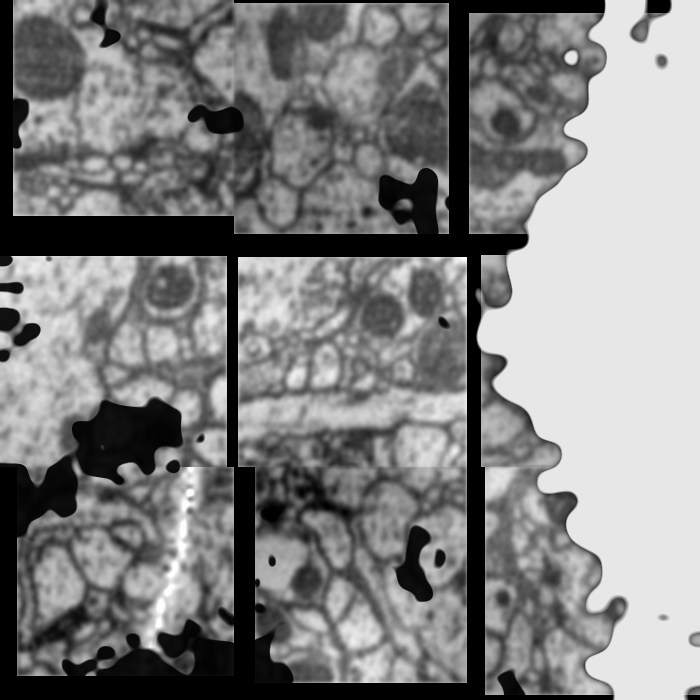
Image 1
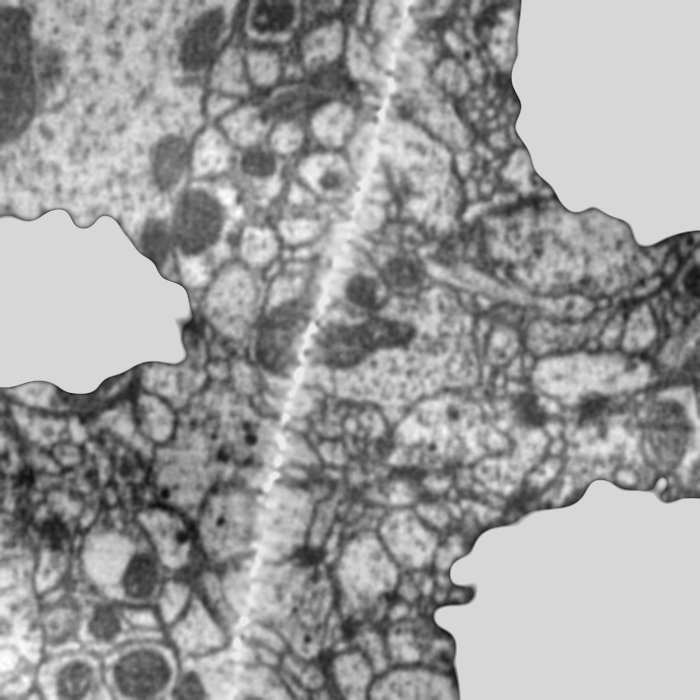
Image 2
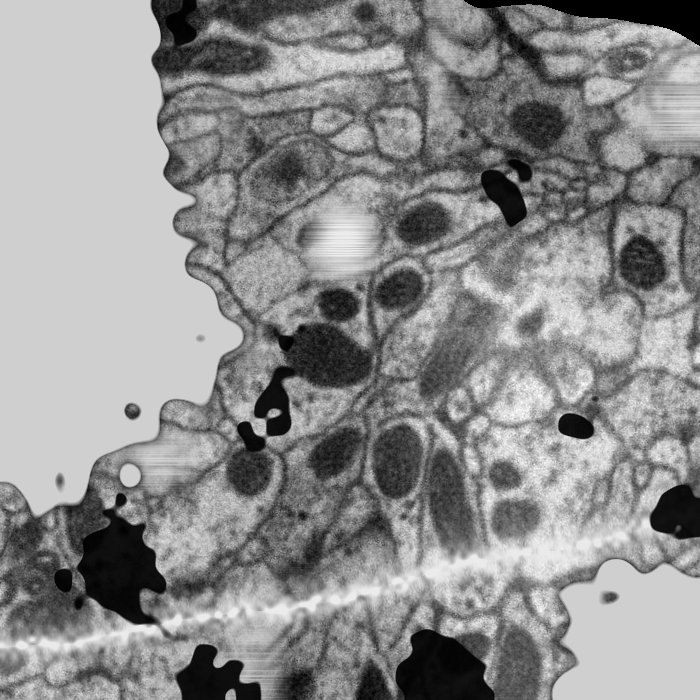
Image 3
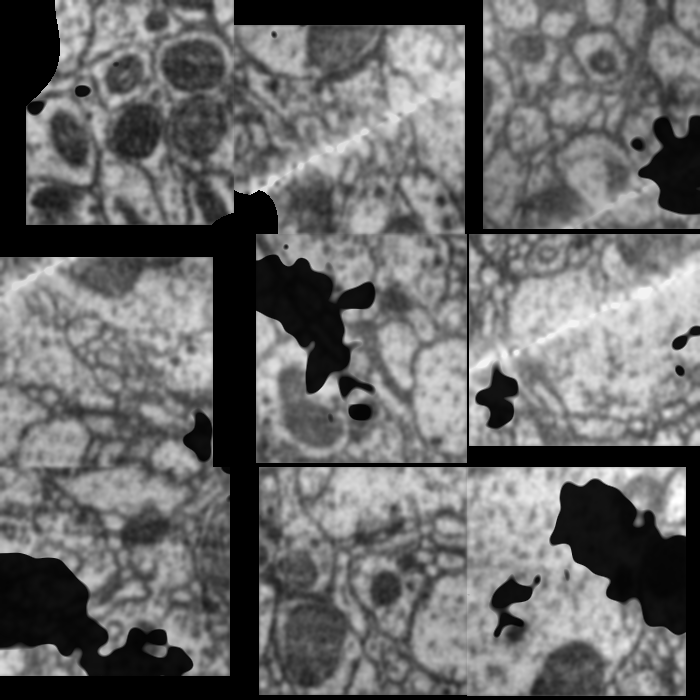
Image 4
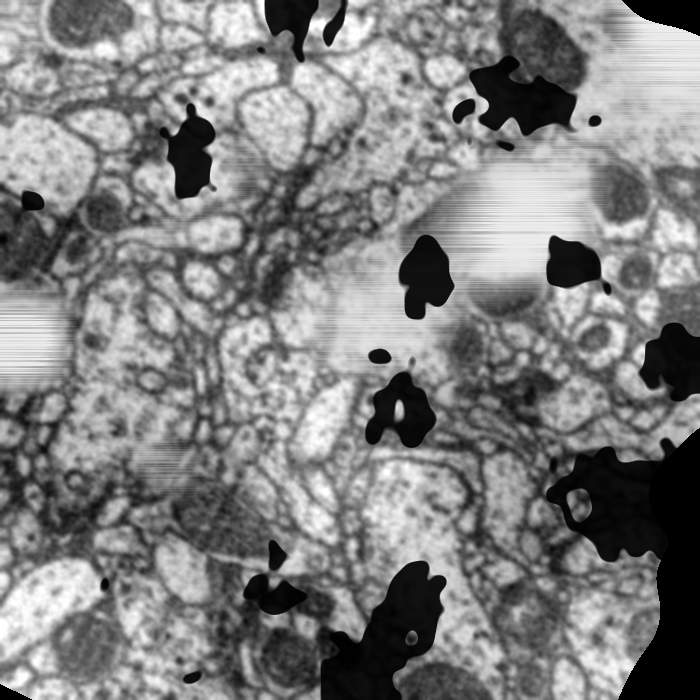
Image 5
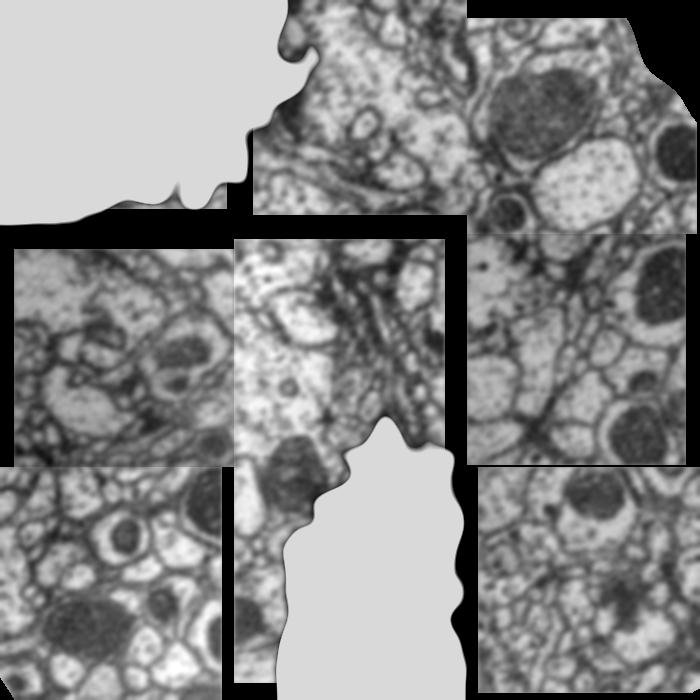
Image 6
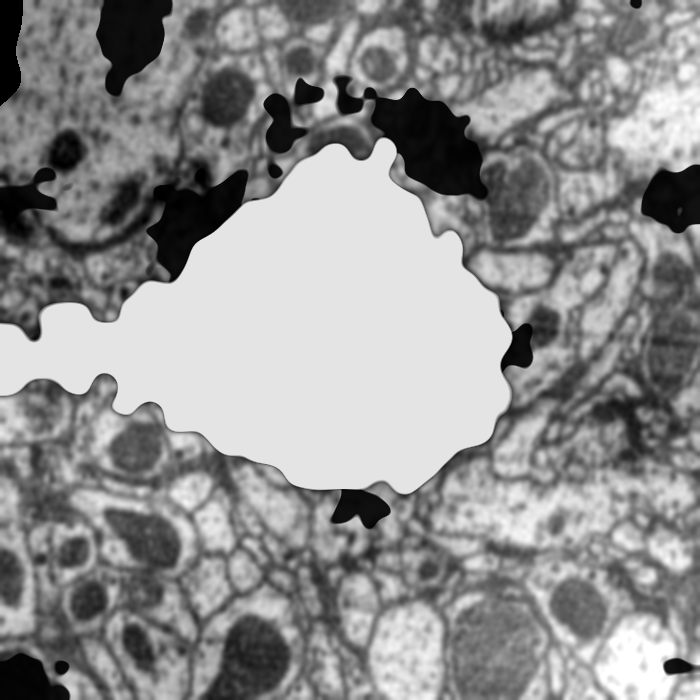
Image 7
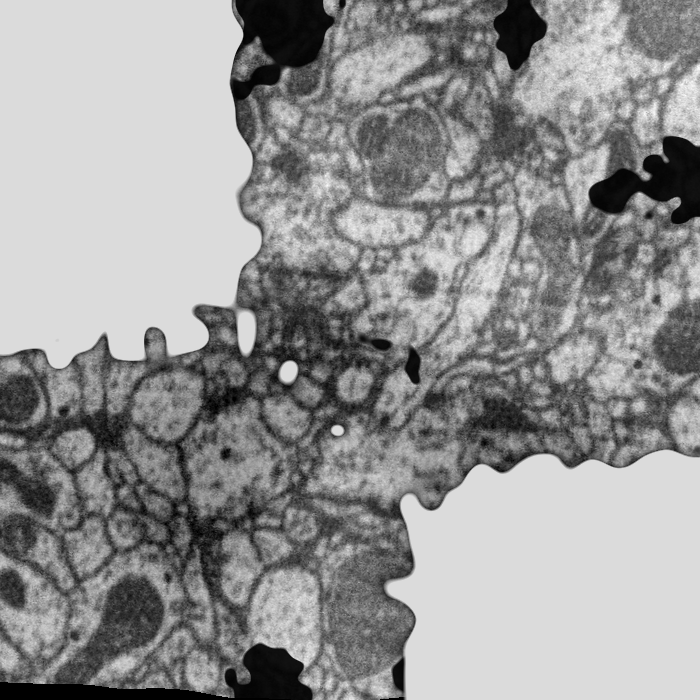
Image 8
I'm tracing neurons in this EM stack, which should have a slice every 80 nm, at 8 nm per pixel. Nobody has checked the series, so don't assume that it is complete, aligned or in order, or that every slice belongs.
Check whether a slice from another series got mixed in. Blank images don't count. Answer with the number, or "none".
3

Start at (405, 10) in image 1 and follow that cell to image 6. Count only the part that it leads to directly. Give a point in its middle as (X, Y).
(178, 550)

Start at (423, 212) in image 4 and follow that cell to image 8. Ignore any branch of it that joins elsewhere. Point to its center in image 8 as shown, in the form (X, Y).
(60, 375)

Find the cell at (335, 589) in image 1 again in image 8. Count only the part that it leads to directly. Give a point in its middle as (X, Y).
(74, 446)

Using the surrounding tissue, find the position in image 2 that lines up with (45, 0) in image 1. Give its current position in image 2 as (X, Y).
(591, 463)

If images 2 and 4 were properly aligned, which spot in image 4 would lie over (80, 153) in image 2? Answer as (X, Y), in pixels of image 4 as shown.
(552, 495)

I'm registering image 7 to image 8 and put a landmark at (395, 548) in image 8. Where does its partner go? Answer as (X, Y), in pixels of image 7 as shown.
(514, 590)

